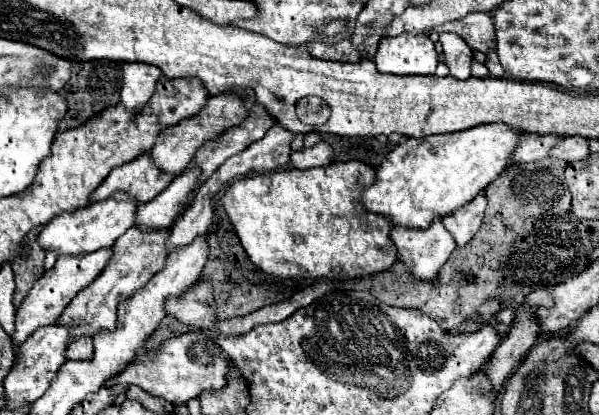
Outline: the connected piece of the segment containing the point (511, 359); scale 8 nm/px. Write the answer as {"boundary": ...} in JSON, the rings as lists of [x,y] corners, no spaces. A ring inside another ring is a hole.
{"boundary":[[[552,284],[540,286],[534,292],[530,292],[518,310],[518,318],[508,332],[508,336],[502,340],[502,344],[494,350],[492,358],[486,364],[486,374],[492,382],[494,392],[498,394],[506,378],[512,374],[514,366],[530,352],[530,348],[536,344],[540,336],[540,326],[538,326],[538,314],[536,310],[540,306],[552,306],[552,296],[550,290]]]}

